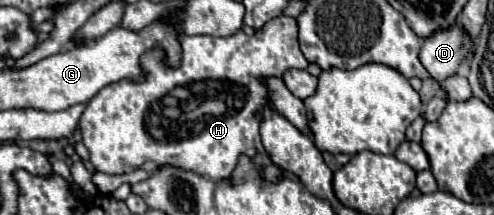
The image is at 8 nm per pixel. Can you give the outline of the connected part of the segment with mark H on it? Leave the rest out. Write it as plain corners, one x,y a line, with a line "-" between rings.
278,16
266,22
254,36
246,36
238,30
232,36
178,36
182,46
180,66
168,66
166,54
160,46
150,48
140,58
142,80
118,80
102,88
86,106
80,116
82,142
90,152
90,162
98,172
106,174
128,174
134,168
144,168
146,172
158,170
158,166
172,164
184,170
194,170
206,178
222,180
228,178
236,166
240,154
254,156
262,152
262,142
258,134
262,108
268,106
268,90
258,80
260,76
282,76
290,68
306,68
298,38
296,20
288,16

